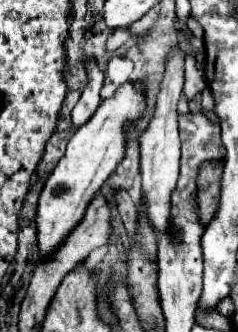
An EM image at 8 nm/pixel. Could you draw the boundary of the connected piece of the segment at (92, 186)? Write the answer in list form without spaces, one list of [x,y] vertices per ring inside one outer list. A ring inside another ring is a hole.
[[[123,83],[111,99],[105,99],[95,115],[81,125],[71,141],[67,143],[67,153],[53,169],[47,179],[37,207],[37,239],[41,257],[49,257],[67,233],[81,221],[91,197],[105,183],[105,179],[115,171],[115,167],[125,157],[125,125],[141,117],[145,109],[145,95],[137,85]]]

